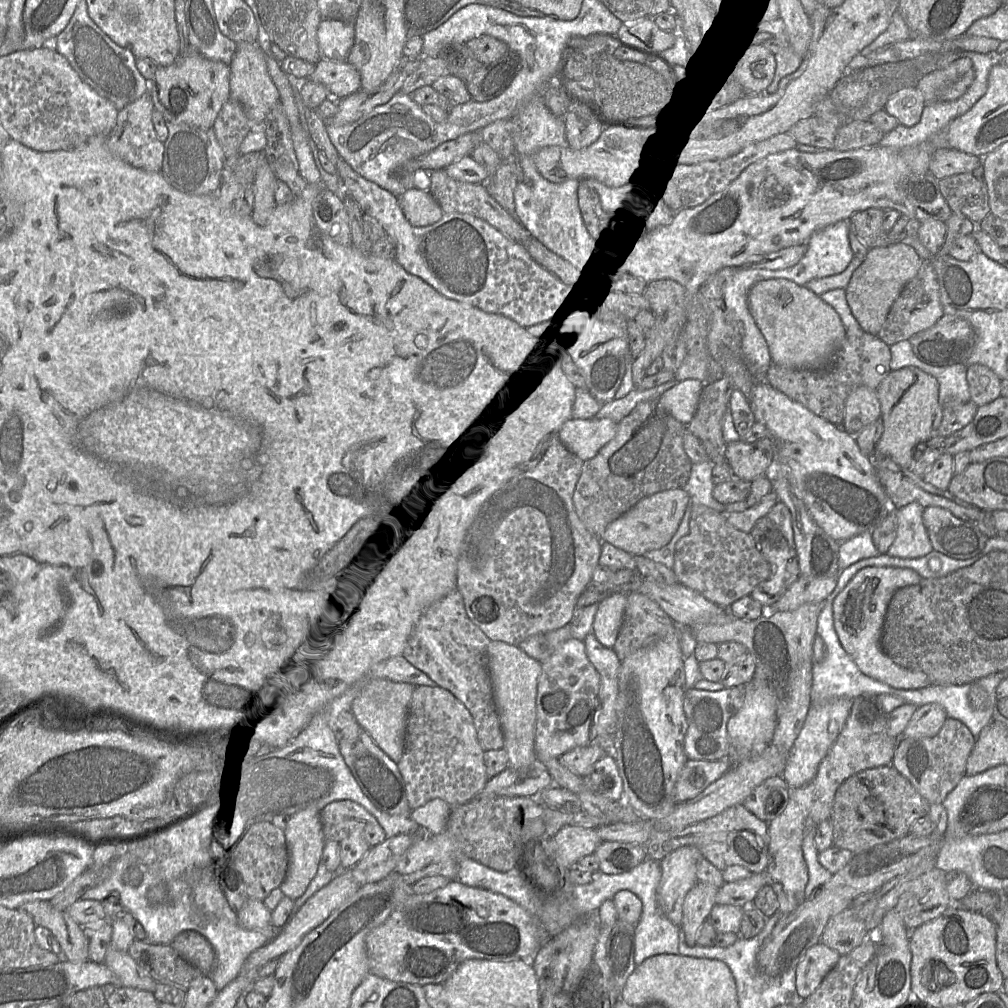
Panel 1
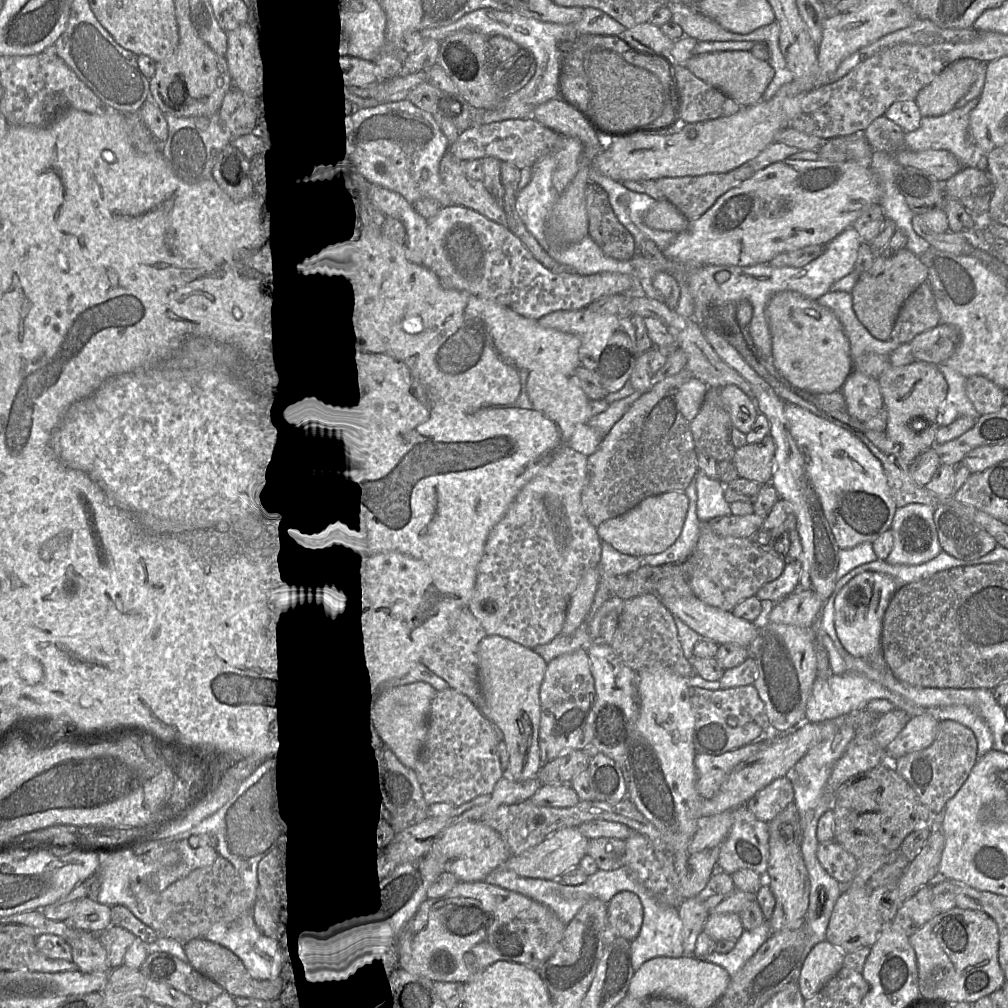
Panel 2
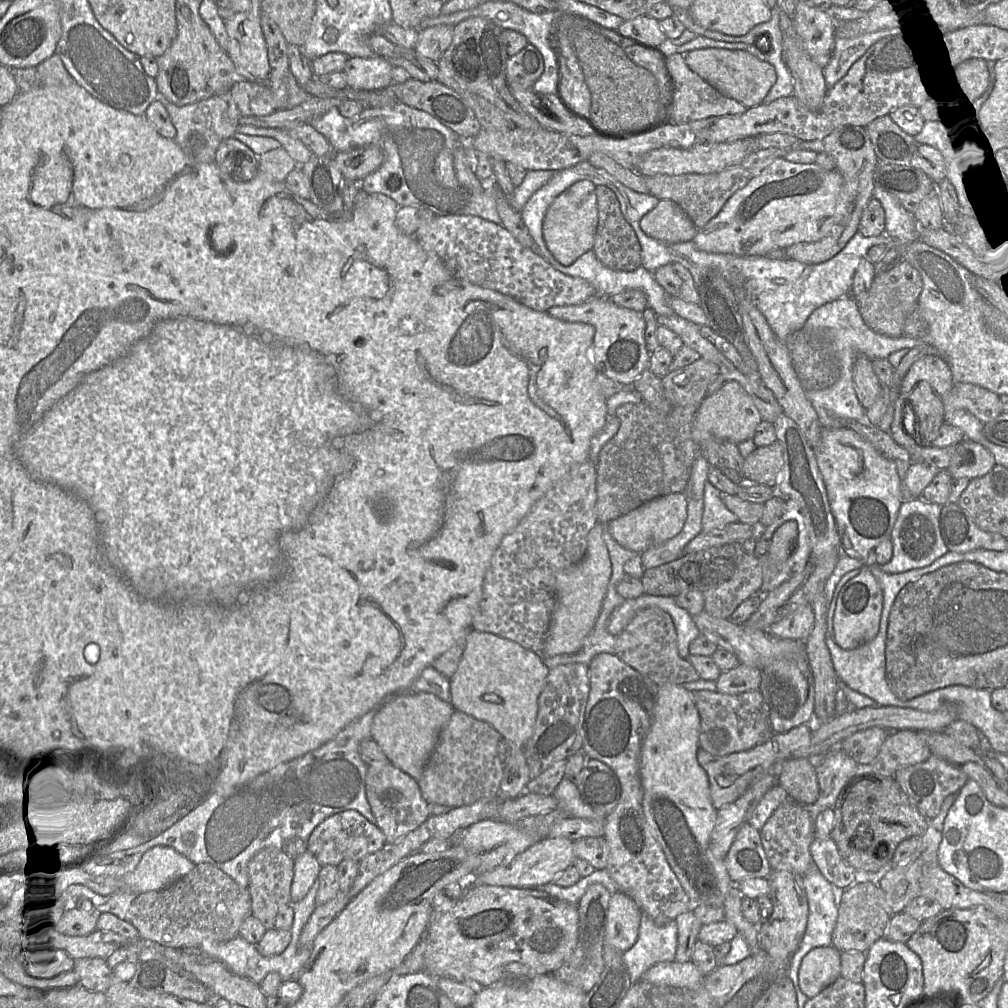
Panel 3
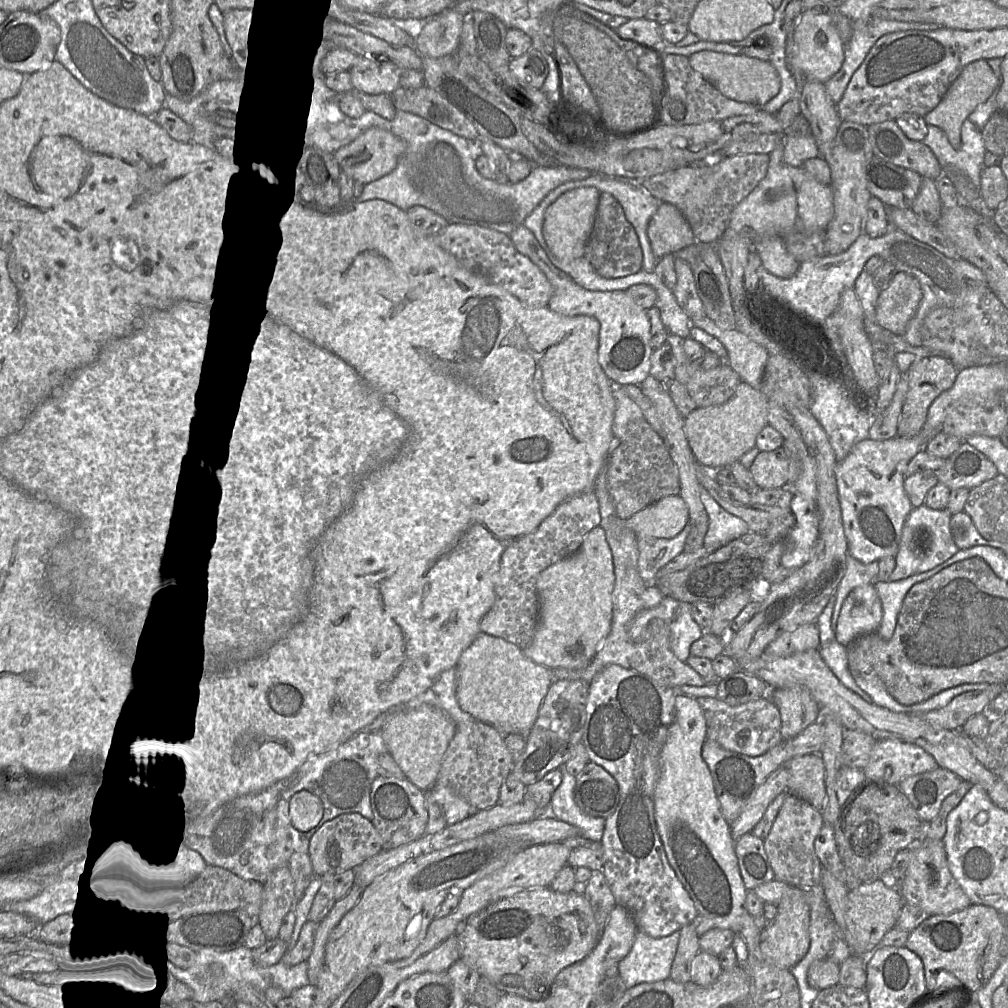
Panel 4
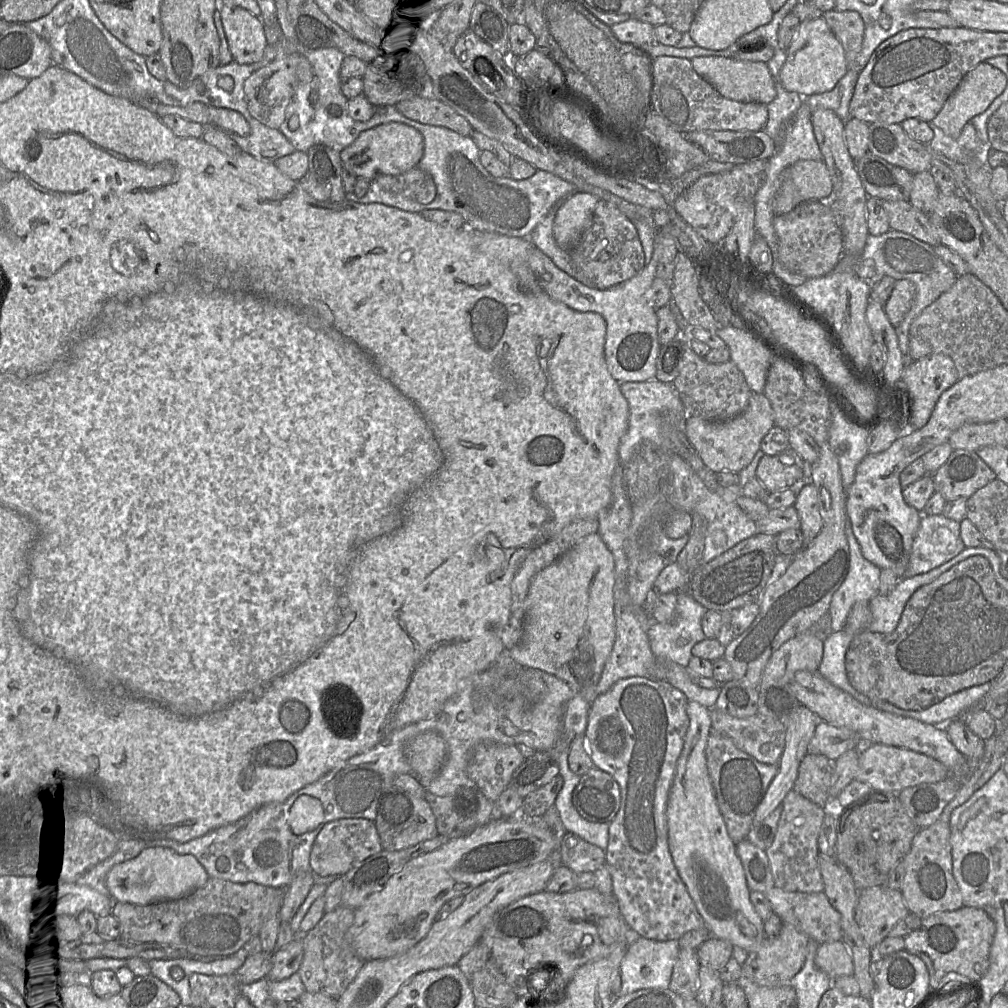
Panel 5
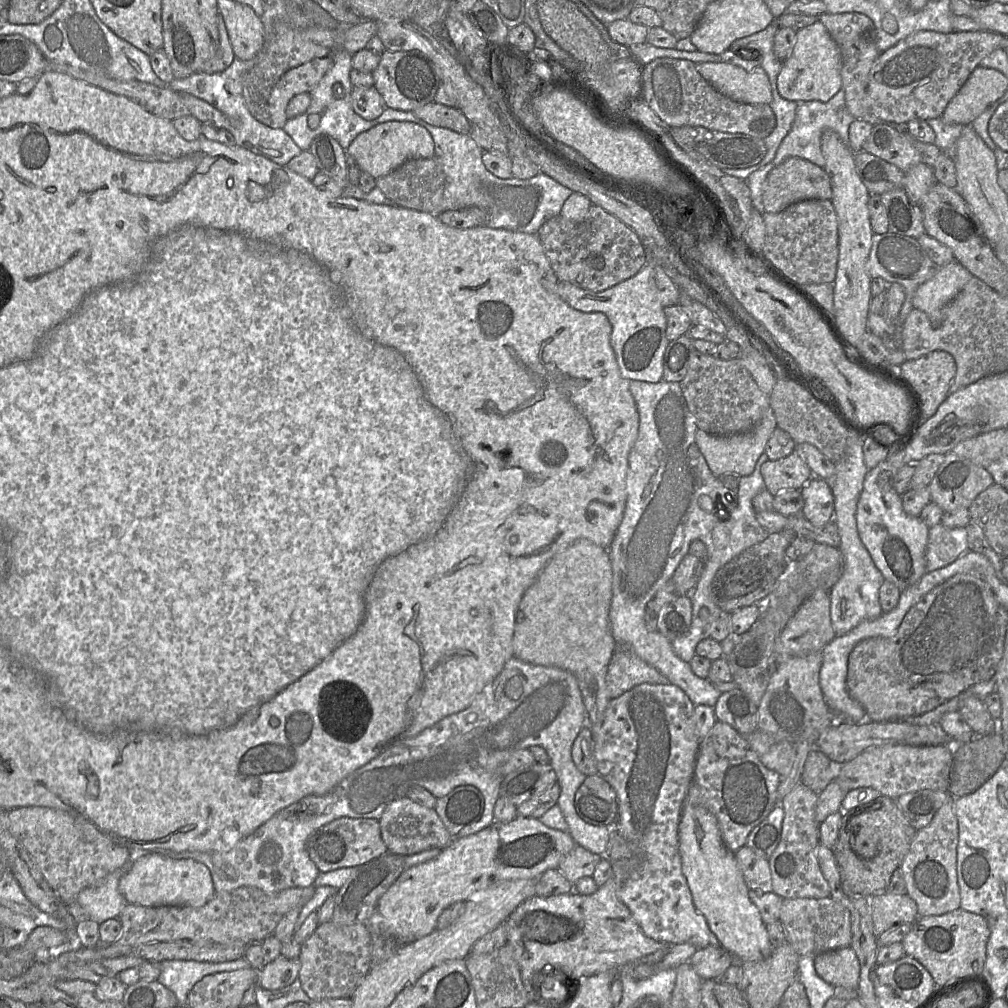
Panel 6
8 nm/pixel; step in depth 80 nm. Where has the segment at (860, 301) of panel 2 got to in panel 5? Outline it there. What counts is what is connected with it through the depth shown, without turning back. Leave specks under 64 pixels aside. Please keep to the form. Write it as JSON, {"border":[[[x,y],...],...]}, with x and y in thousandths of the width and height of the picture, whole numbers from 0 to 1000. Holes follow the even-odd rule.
{"border":[[[900,277],[889,278],[886,288],[876,304],[883,320],[891,323],[906,304],[909,295],[908,282]]]}

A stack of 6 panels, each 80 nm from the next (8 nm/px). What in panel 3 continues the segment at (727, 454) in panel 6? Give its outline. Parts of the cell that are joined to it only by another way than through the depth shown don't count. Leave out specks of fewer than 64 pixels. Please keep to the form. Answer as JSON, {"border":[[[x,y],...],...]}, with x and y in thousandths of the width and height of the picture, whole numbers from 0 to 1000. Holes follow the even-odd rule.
{"border":[[[721,378],[709,390],[696,397],[688,418],[688,436],[692,441],[704,434],[733,440],[747,436],[749,427],[755,418],[754,409],[746,394],[730,378]]]}

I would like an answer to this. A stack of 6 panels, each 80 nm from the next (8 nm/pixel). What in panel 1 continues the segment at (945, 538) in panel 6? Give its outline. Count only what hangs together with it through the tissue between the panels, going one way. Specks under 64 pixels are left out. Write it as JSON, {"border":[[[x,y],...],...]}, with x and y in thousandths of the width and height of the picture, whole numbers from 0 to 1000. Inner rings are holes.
{"border":[[[904,499],[889,506],[890,529],[880,551],[908,555],[926,547],[920,526],[916,520],[917,503]]]}

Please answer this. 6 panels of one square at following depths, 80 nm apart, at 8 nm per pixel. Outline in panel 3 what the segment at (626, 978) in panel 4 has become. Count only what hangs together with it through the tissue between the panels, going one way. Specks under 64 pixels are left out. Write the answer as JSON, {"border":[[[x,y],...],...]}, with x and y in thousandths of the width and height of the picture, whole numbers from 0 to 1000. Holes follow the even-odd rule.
{"border":[[[637,904],[634,927],[630,937],[618,946],[627,976],[636,972],[648,957],[658,953],[669,953],[673,938],[671,913],[653,919]]]}

